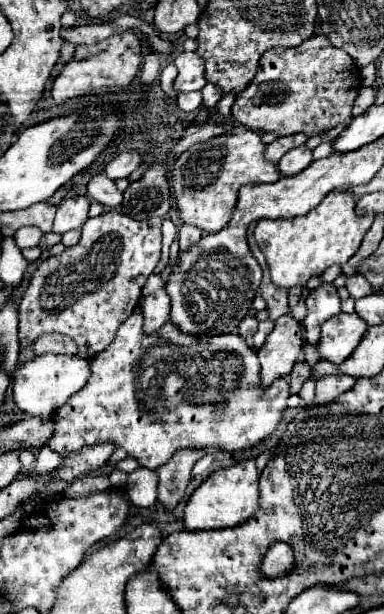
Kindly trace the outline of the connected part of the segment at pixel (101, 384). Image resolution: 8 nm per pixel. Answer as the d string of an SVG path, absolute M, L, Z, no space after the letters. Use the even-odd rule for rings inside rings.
M139 308L119 326L113 342L99 352L91 362L91 376L87 384L73 394L59 412L55 412L53 424L55 432L47 442L49 448L57 450L61 456L67 452L79 452L79 448L87 444L115 444L123 448L129 456L133 456L143 468L155 470L165 464L177 450L209 450L217 448L223 452L243 452L261 444L269 438L281 422L283 410L287 408L289 398L289 382L285 378L277 378L271 386L263 388L261 384L261 366L257 360L257 352L251 346L245 346L243 354L221 352L211 358L205 352L191 354L183 342L215 342L215 336L195 336L185 334L173 322L165 322L155 334L143 332L143 312ZM161 362L167 374L161 382Z

